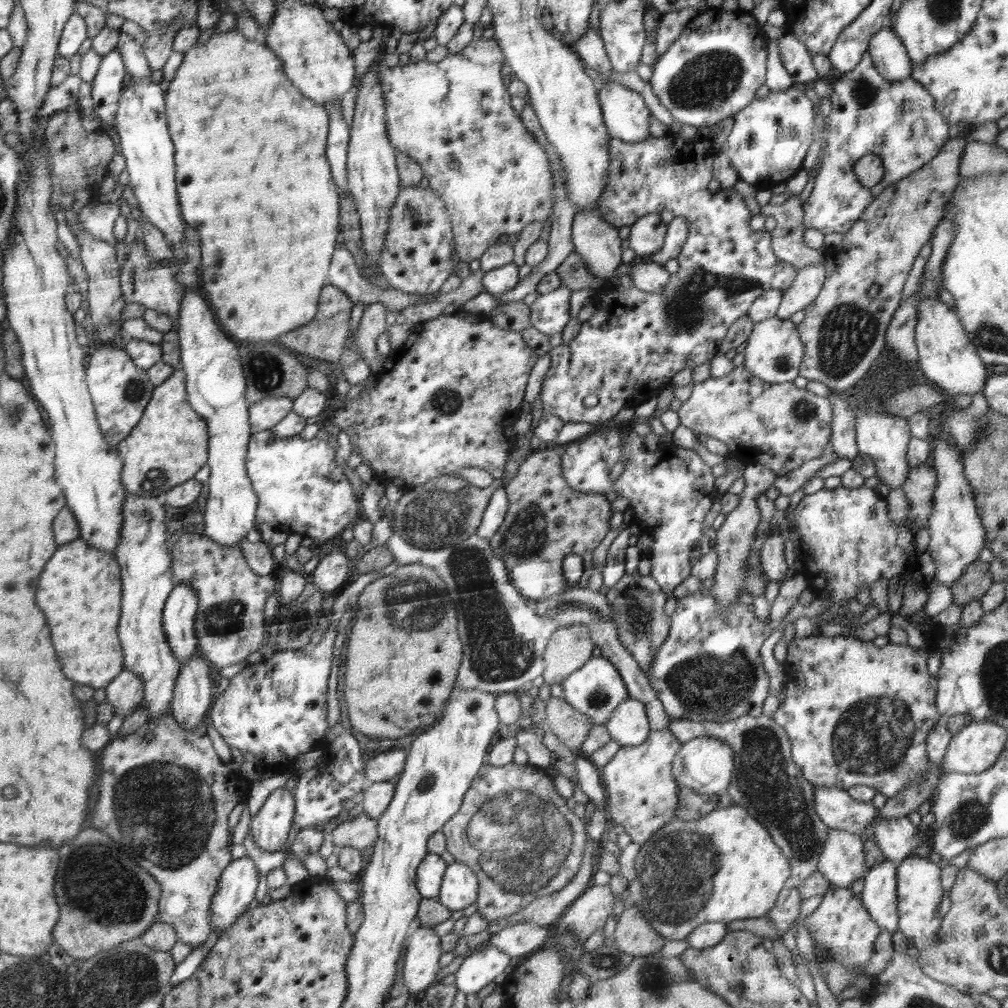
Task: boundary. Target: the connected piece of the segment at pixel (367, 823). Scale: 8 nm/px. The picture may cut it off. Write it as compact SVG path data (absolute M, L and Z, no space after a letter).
M357 811L354 818L339 822L330 834L336 846L350 846L362 851L377 839L377 819Z

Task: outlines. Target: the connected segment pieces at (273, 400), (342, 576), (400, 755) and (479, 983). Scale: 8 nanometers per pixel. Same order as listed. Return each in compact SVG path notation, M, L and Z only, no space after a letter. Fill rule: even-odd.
M268 397L250 405L250 422L253 432L271 429L289 412L293 412L290 397Z
M333 551L322 558L314 571L308 576L308 579L320 592L335 592L338 593L342 586L346 584L349 578L348 570L351 567L351 562L346 559L345 553Z
M396 748L371 757L365 762L364 774L367 784L395 781L404 768L407 751Z
M487 946L482 951L471 954L461 963L455 976L456 988L464 994L472 994L482 990L498 976L505 972L510 962L510 955L498 950L495 946Z

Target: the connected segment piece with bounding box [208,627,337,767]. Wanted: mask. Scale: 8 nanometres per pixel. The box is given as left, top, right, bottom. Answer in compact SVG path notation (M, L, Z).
M330 627L320 644L309 643L299 650L277 652L265 660L254 658L230 679L224 692L216 694L208 711L211 723L229 747L238 748L252 759L254 767L261 760L276 764L296 758L298 754L312 750L312 746L324 738L329 725L326 720L326 688L336 631L336 627Z

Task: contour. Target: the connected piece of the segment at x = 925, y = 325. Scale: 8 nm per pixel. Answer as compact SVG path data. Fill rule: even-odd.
M919 298L917 306L915 343L919 356L920 370L924 376L945 394L954 398L958 394L982 393L986 384L986 368L970 342L959 316L946 303L937 298Z

